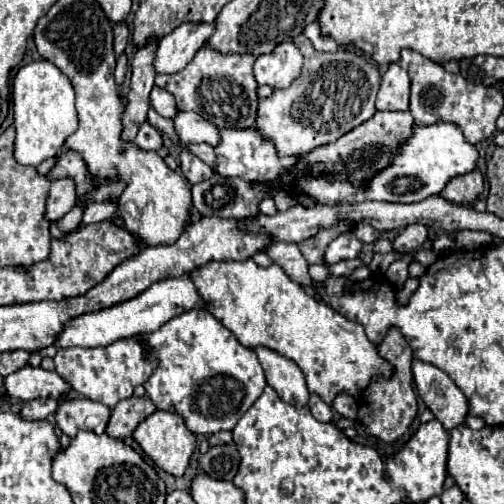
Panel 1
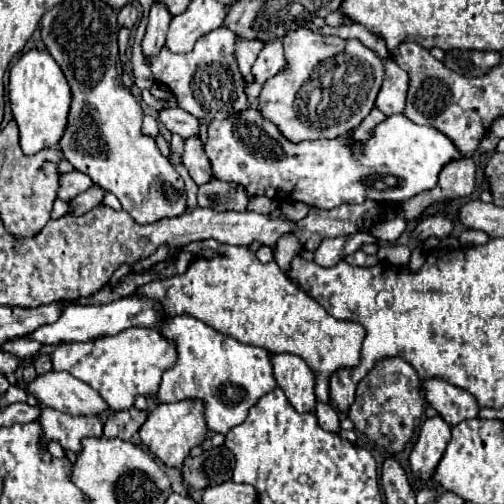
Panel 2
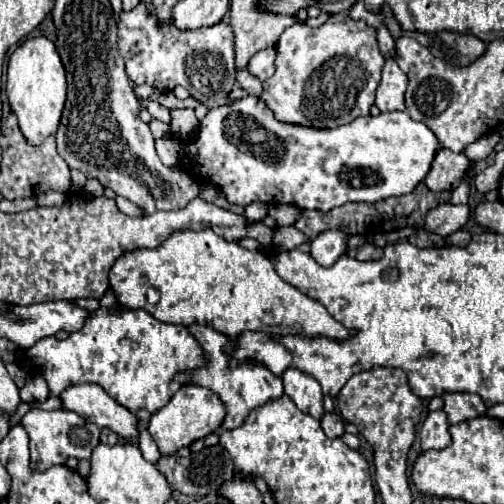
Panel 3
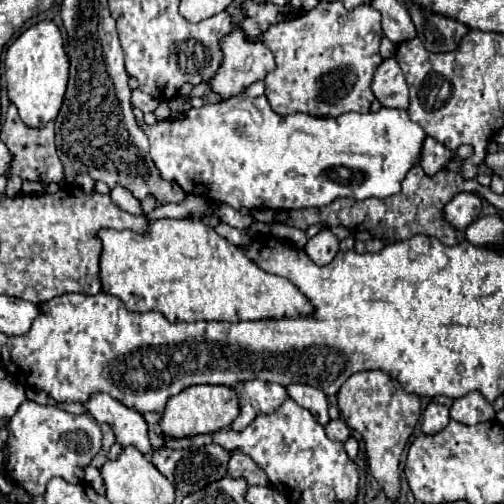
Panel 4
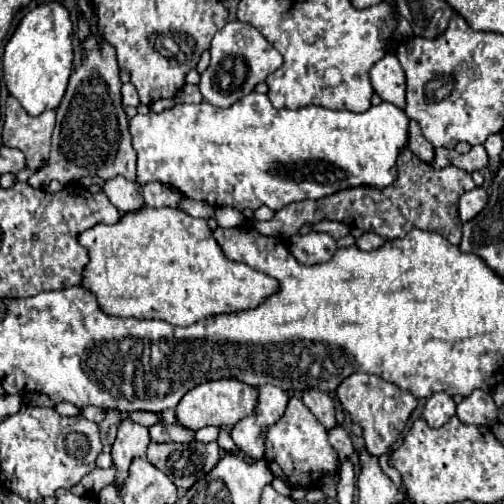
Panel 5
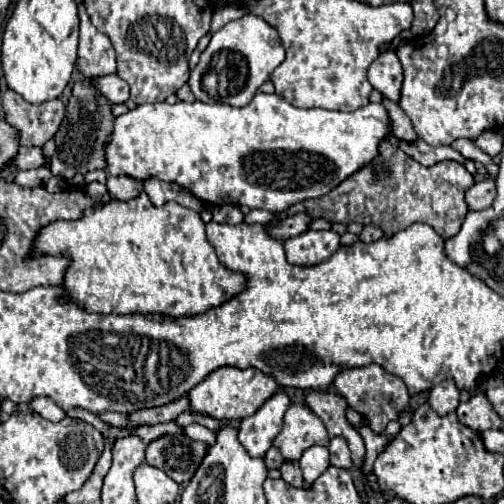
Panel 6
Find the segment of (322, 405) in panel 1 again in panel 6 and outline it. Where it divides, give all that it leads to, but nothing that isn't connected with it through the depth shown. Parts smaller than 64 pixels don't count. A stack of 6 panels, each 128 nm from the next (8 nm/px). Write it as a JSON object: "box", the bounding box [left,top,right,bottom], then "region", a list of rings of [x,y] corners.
{"box":[330,436,352,468],"region":[[[340,436],[332,438],[330,440],[330,464],[336,466],[336,468],[350,468],[352,466],[352,460],[350,460],[350,448],[348,448],[348,442]]]}

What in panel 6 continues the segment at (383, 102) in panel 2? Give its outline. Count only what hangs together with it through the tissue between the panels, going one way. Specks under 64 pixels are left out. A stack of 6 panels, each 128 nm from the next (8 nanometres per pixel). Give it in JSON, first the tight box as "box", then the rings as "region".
{"box":[368,50,402,102],"region":[[[384,50],[368,68],[368,80],[384,98],[398,102],[402,90],[402,64],[394,50]]]}

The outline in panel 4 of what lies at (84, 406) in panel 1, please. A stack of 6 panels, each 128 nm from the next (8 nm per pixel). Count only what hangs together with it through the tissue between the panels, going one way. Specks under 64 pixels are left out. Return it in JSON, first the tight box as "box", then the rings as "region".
{"box":[8,400,102,494],"region":[[[32,400],[20,404],[18,412],[10,418],[10,464],[8,476],[24,486],[30,494],[40,494],[52,476],[62,476],[64,480],[84,480],[84,468],[100,452],[102,434],[100,426],[88,414],[68,414],[54,406],[42,406]]]}

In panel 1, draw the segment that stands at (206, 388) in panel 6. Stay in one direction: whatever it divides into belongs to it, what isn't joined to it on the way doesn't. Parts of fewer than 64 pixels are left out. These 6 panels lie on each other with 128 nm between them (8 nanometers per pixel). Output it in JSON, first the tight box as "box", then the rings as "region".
{"box":[132,412,196,478],"region":[[[154,412],[142,424],[138,424],[132,438],[138,442],[138,446],[144,450],[144,454],[158,468],[162,468],[166,474],[172,474],[176,478],[184,476],[184,470],[186,470],[190,456],[194,452],[194,446],[196,446],[196,436],[184,426],[182,418],[172,414],[172,412]]]}

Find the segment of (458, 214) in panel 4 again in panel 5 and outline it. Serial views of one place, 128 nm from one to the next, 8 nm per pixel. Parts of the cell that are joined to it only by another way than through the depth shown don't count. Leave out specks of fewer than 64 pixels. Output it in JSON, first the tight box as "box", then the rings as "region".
{"box":[458,188,488,222],"region":[[[474,188],[474,190],[464,192],[458,202],[460,220],[470,222],[474,216],[478,216],[482,212],[482,208],[486,206],[486,200],[488,200],[488,194],[484,188]]]}

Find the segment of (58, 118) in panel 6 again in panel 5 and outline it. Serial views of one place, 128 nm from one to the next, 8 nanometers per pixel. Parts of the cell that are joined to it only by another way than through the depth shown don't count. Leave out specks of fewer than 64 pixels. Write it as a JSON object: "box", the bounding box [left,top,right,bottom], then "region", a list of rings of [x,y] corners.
{"box":[4,96,56,170],"region":[[[12,96],[6,100],[4,112],[4,146],[18,148],[26,154],[26,168],[38,170],[48,164],[50,158],[50,138],[56,122],[56,112],[42,112],[32,118],[24,112],[20,102]]]}

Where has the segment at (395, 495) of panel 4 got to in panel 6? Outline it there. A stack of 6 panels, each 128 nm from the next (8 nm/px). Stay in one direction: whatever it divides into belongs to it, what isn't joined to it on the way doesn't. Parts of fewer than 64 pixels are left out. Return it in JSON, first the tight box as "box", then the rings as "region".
{"box":[334,364,410,434],"region":[[[376,364],[340,372],[334,380],[334,386],[336,386],[338,394],[342,398],[346,398],[348,406],[366,418],[366,422],[374,434],[384,434],[388,422],[400,420],[400,414],[406,410],[406,406],[410,402],[410,394],[408,394],[408,388],[404,386],[404,382],[398,376],[384,372]]]}

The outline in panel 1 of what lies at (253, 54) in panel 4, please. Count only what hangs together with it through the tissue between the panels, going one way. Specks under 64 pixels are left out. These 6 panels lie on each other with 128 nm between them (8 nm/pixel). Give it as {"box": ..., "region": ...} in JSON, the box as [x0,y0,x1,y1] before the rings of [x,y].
{"box":[254,42,302,88],"region":[[[284,42],[276,46],[276,52],[256,58],[254,76],[258,84],[270,88],[288,88],[302,74],[302,52],[292,44]]]}

